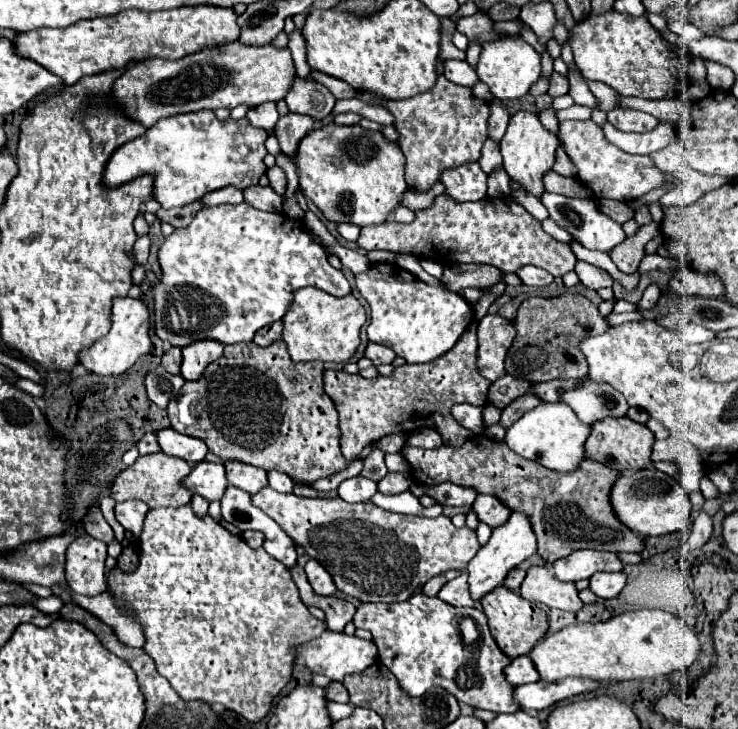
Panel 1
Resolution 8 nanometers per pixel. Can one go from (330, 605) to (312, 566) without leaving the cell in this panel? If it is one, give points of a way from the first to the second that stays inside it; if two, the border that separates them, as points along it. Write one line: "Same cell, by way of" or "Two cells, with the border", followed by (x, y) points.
Two cells, with the border (304, 567), (305, 573), (307, 574), (307, 579), (309, 580), (311, 587), (313, 588), (313, 593), (322, 596), (334, 595)

